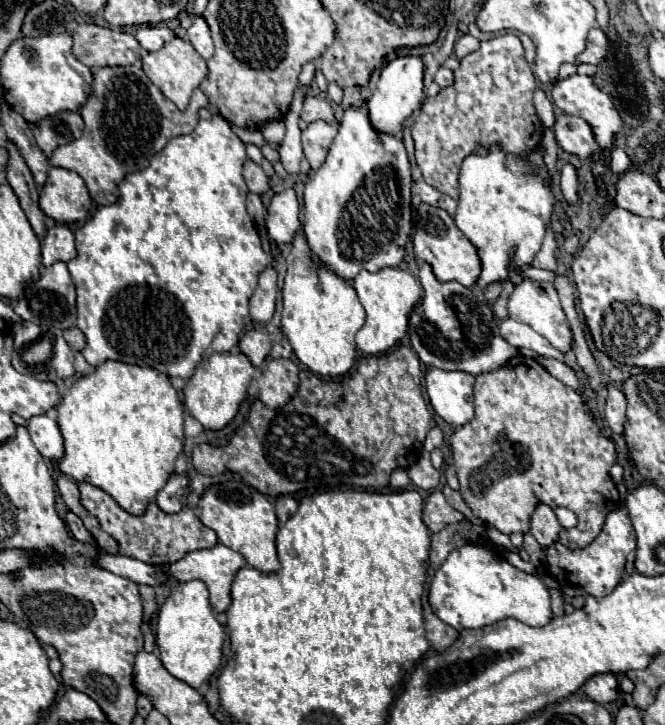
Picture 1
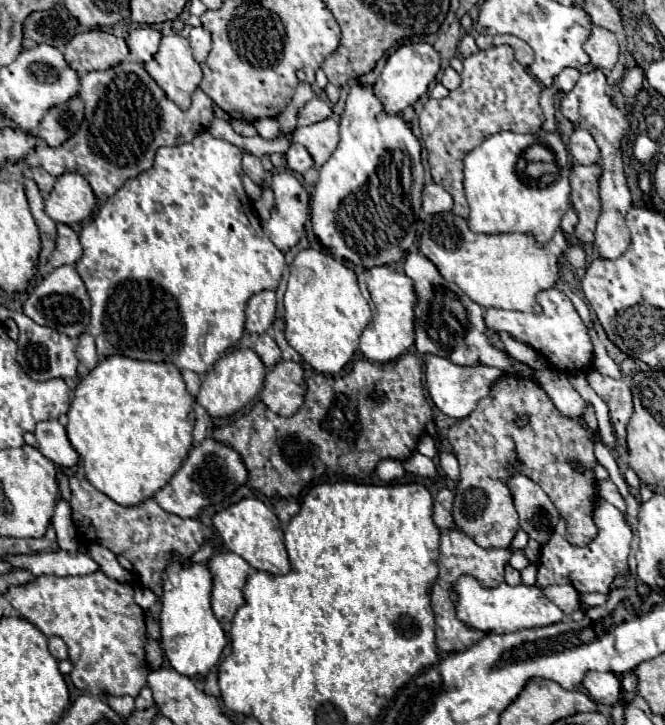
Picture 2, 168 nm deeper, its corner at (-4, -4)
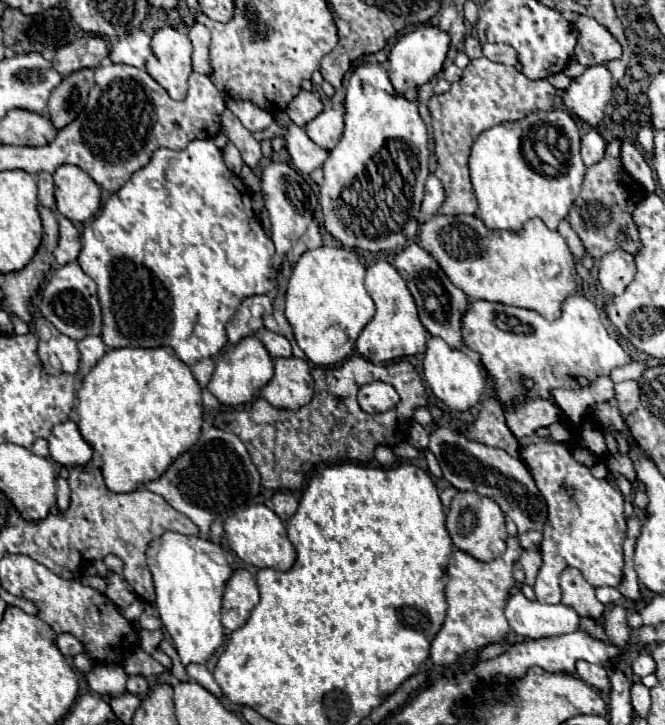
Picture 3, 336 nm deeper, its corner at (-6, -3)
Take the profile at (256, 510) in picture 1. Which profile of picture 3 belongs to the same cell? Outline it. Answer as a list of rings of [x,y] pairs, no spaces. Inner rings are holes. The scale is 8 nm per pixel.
[[[249,504],[231,516],[224,522],[224,530],[230,542],[230,548],[236,552],[238,558],[242,558],[246,564],[252,564],[256,568],[272,568],[272,570],[290,570],[296,562],[296,550],[292,542],[286,536],[286,528],[282,520],[264,504]]]

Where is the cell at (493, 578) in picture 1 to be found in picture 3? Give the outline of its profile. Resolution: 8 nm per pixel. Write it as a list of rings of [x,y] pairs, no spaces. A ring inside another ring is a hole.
[[[520,590],[508,596],[504,614],[510,628],[524,638],[548,638],[580,628],[580,616],[574,608],[566,604],[540,604],[538,600],[528,600]]]

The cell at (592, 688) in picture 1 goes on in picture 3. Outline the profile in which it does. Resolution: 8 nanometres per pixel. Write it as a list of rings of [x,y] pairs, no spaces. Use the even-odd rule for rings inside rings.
[[[578,662],[576,666],[576,674],[580,680],[584,680],[588,686],[608,694],[610,692],[610,676],[608,676],[608,668],[598,666],[598,664],[590,664],[590,662]]]

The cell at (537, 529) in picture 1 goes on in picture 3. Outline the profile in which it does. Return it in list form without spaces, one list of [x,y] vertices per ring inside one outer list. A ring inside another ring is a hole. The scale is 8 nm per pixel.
[[[438,428],[430,434],[428,450],[438,458],[444,478],[454,488],[474,490],[482,496],[494,498],[502,506],[502,510],[514,520],[514,524],[518,526],[518,534],[524,534],[528,530],[536,530],[536,532],[544,530],[544,524],[548,520],[546,500],[538,490],[532,474],[526,470],[526,466],[518,458],[512,458],[500,448],[470,442],[462,434],[452,432],[448,428]]]

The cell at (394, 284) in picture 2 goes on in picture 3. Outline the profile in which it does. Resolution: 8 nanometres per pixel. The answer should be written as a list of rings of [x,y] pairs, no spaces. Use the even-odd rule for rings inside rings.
[[[388,262],[372,264],[366,270],[364,286],[376,304],[376,314],[362,330],[362,334],[356,342],[356,350],[370,362],[388,362],[388,360],[394,360],[400,356],[424,352],[428,334],[426,334],[426,328],[422,326],[422,322],[418,320],[414,298],[408,290],[406,282],[402,280],[402,276],[396,272],[396,268]]]

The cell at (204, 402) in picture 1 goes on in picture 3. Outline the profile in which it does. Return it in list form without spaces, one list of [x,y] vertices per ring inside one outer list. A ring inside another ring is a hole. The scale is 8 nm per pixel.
[[[248,336],[244,340],[240,340],[240,344],[236,344],[230,350],[224,350],[218,358],[216,358],[216,370],[214,376],[208,384],[208,390],[224,404],[224,406],[240,406],[250,402],[256,392],[266,386],[266,382],[272,378],[274,374],[274,362],[270,358],[270,354],[266,354],[266,348],[262,346],[262,342],[256,336]]]

